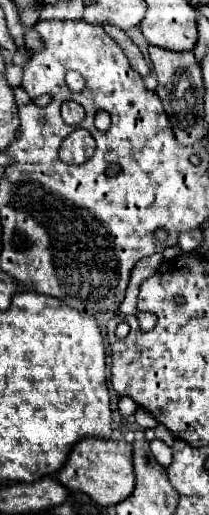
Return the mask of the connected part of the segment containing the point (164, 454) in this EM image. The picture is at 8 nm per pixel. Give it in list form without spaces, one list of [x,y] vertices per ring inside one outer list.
[[[153,440],[151,442],[151,452],[153,452],[153,456],[157,458],[157,462],[161,464],[161,466],[169,466],[171,464],[171,448],[165,444],[165,442],[161,442],[161,440]]]

